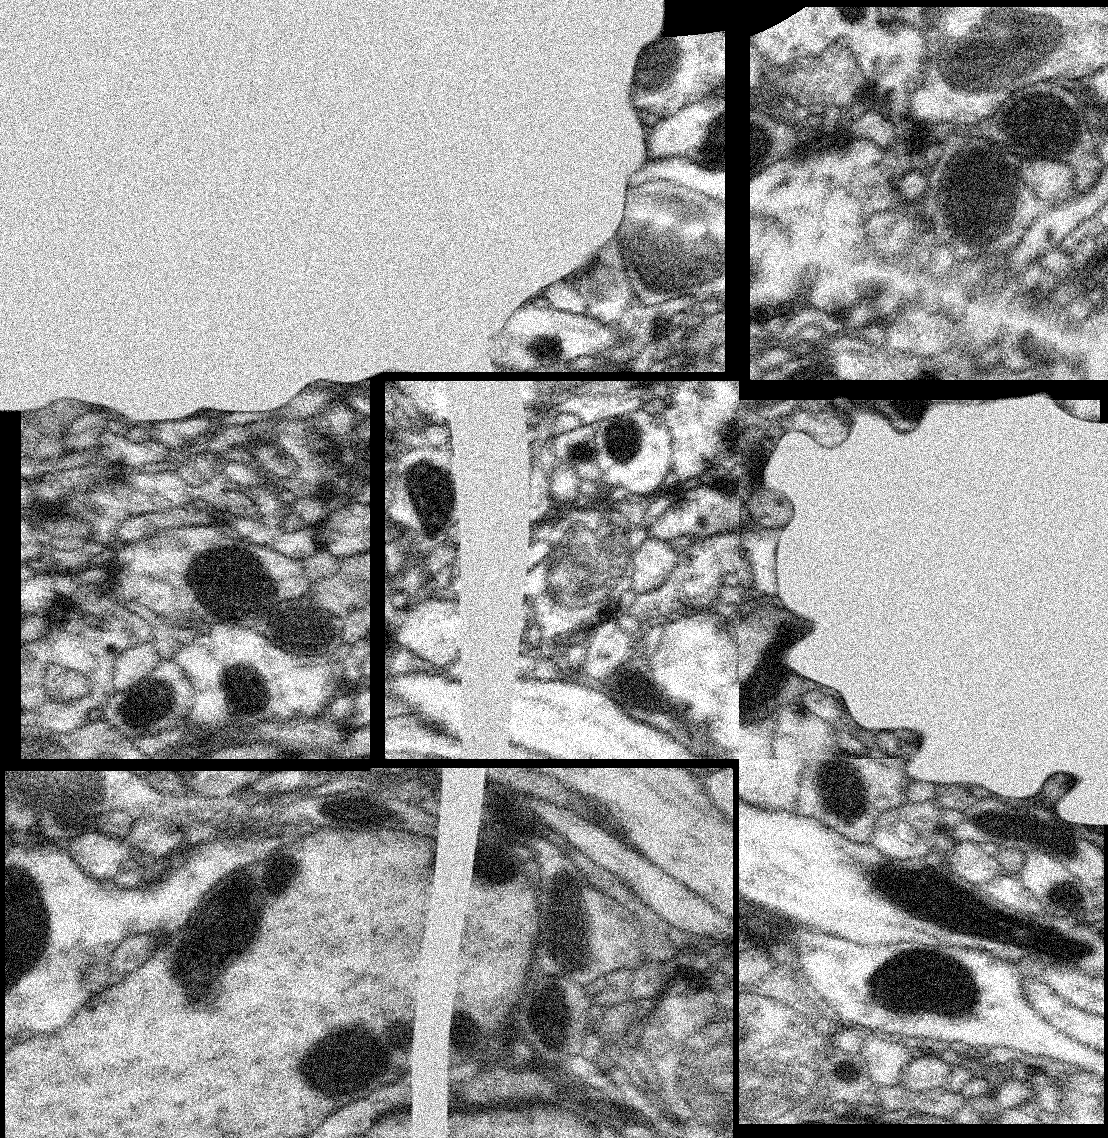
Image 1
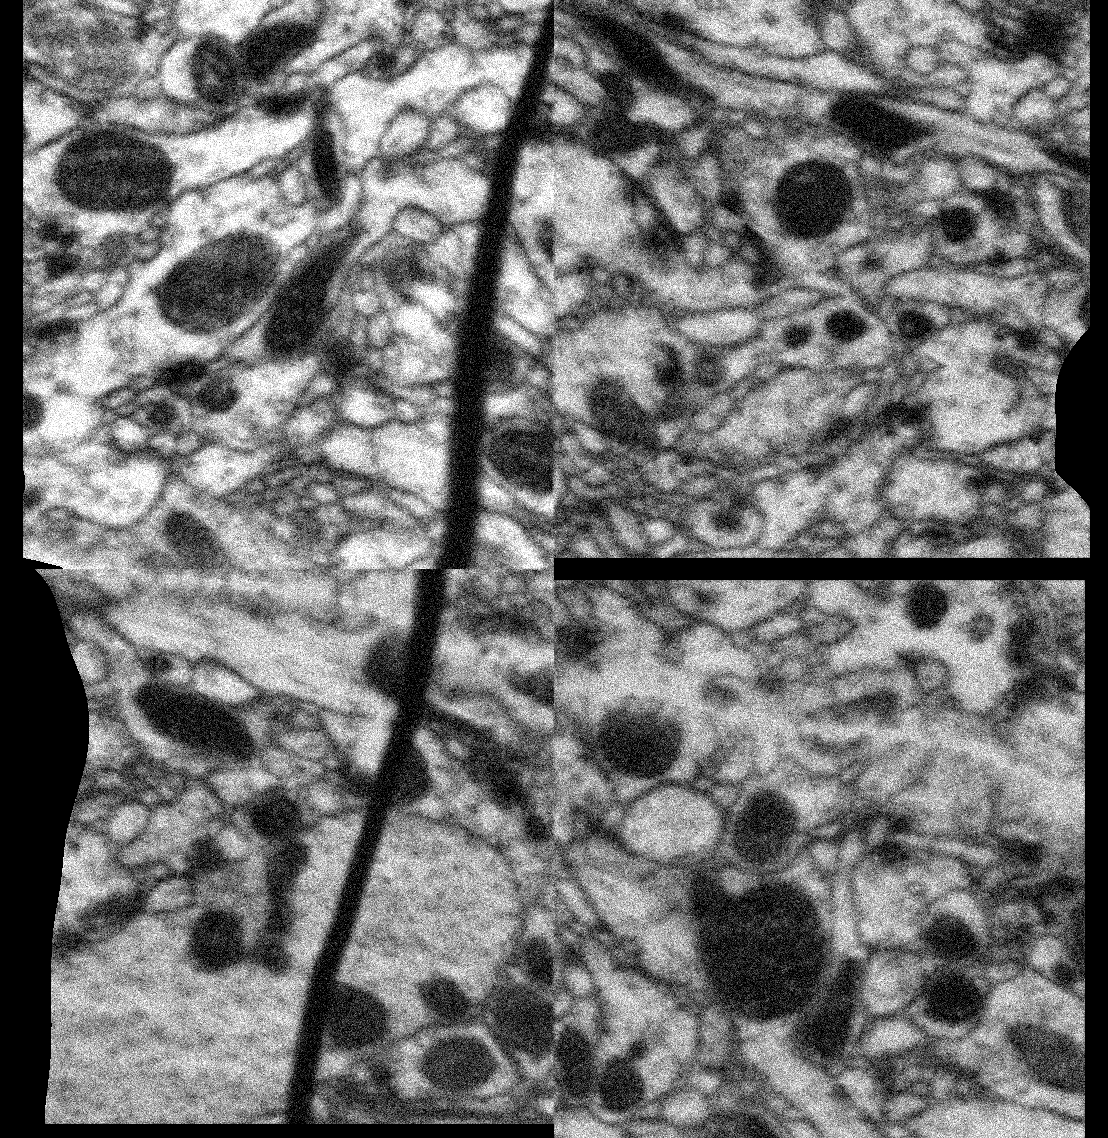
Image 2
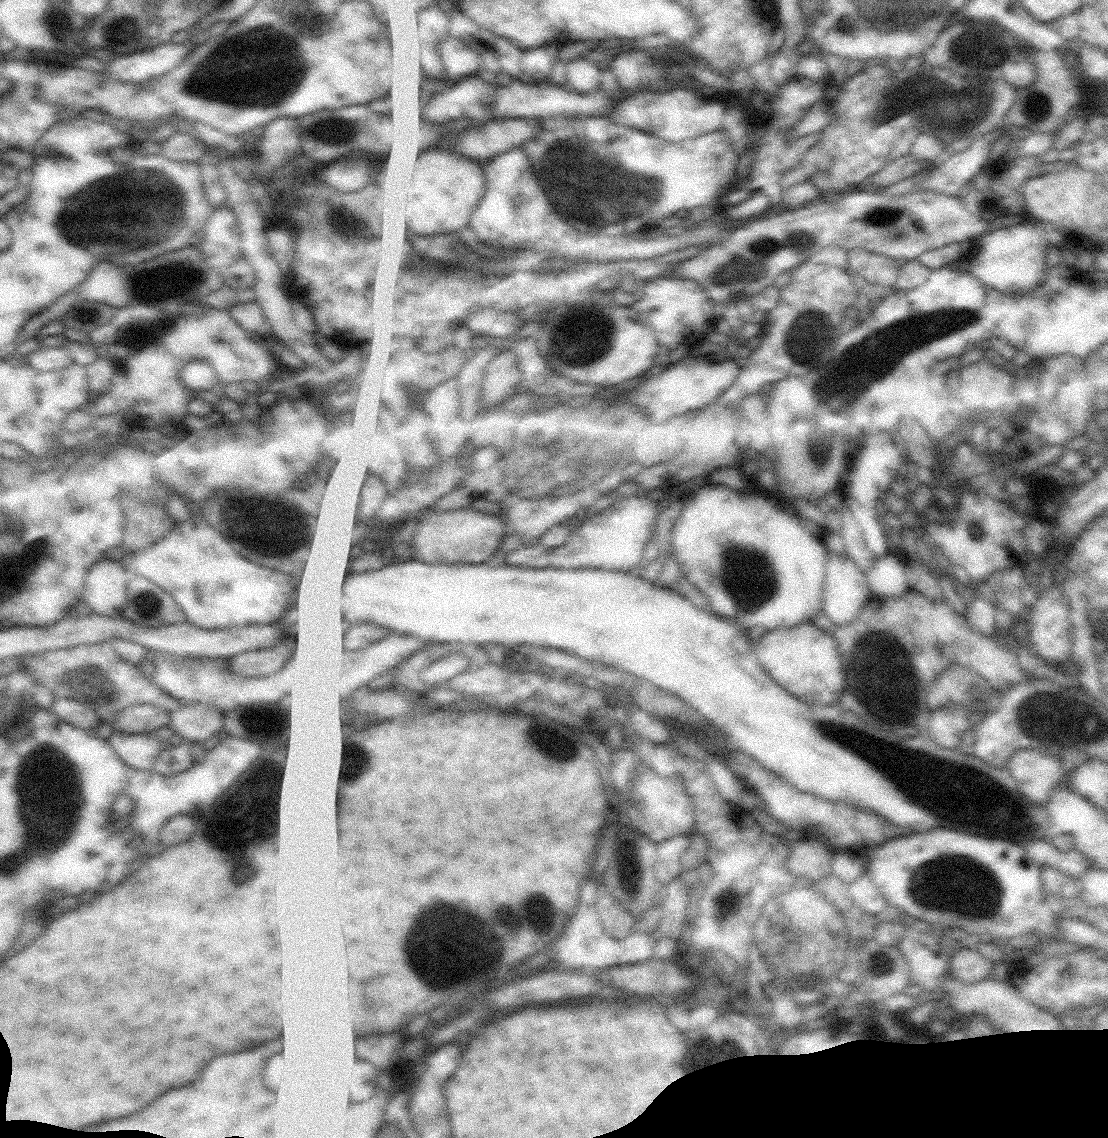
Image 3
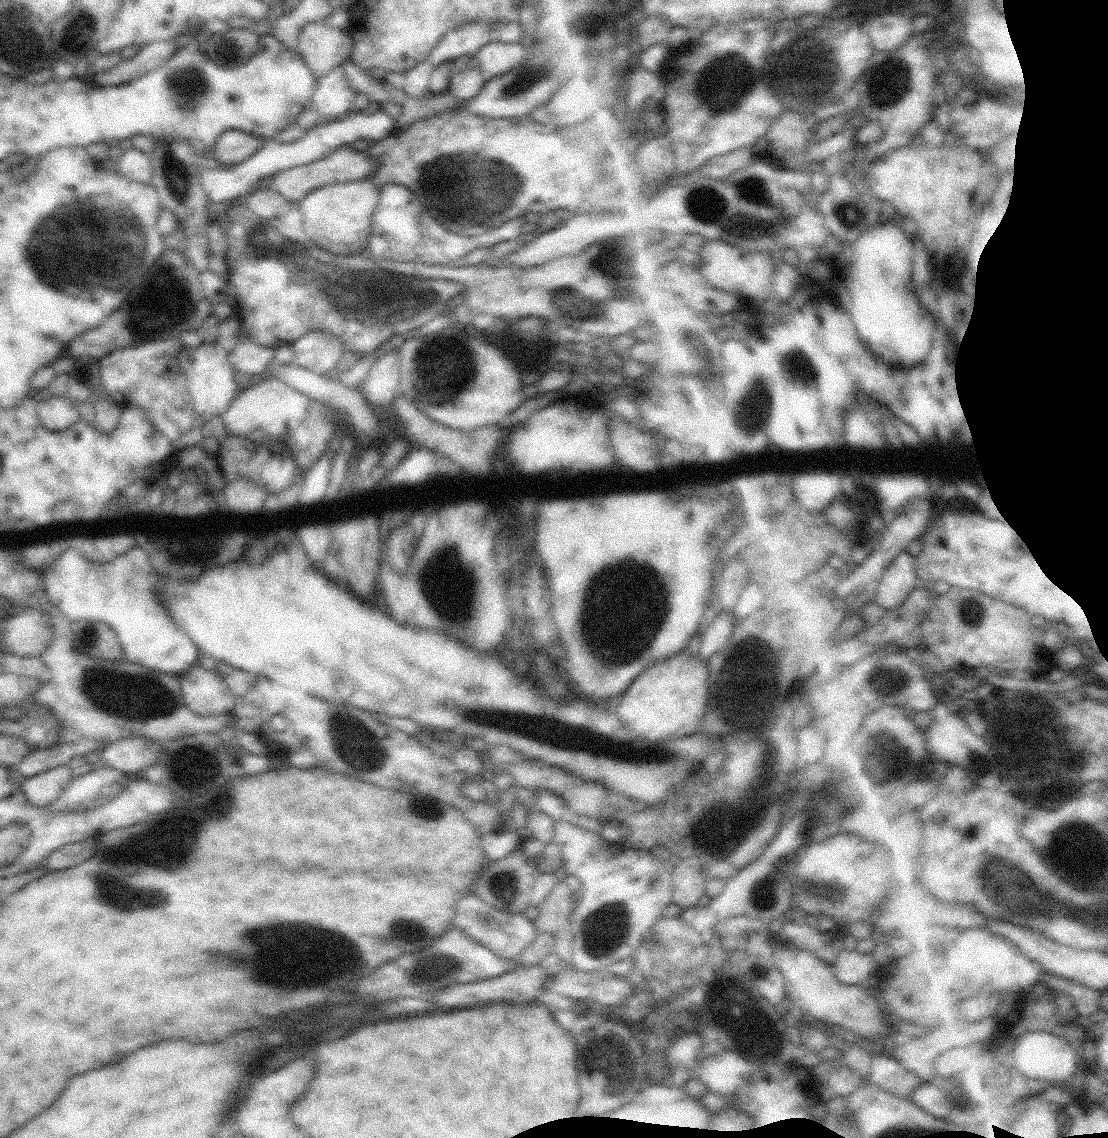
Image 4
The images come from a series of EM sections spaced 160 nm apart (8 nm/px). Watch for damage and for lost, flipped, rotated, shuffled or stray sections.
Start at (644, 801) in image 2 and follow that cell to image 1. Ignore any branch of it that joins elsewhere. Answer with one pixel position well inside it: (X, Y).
(766, 772)

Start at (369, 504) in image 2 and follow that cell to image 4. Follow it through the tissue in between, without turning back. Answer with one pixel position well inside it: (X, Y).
(243, 500)

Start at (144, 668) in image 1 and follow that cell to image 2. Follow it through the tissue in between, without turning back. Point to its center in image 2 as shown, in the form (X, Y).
(88, 663)

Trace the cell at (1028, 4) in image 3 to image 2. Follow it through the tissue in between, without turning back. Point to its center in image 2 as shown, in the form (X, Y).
(1035, 111)

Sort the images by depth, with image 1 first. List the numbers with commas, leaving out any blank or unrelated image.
1, 3, 4, 2

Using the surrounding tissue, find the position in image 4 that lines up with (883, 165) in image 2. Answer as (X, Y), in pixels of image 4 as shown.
(794, 42)

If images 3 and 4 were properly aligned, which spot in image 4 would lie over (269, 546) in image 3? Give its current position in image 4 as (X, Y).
(207, 557)

